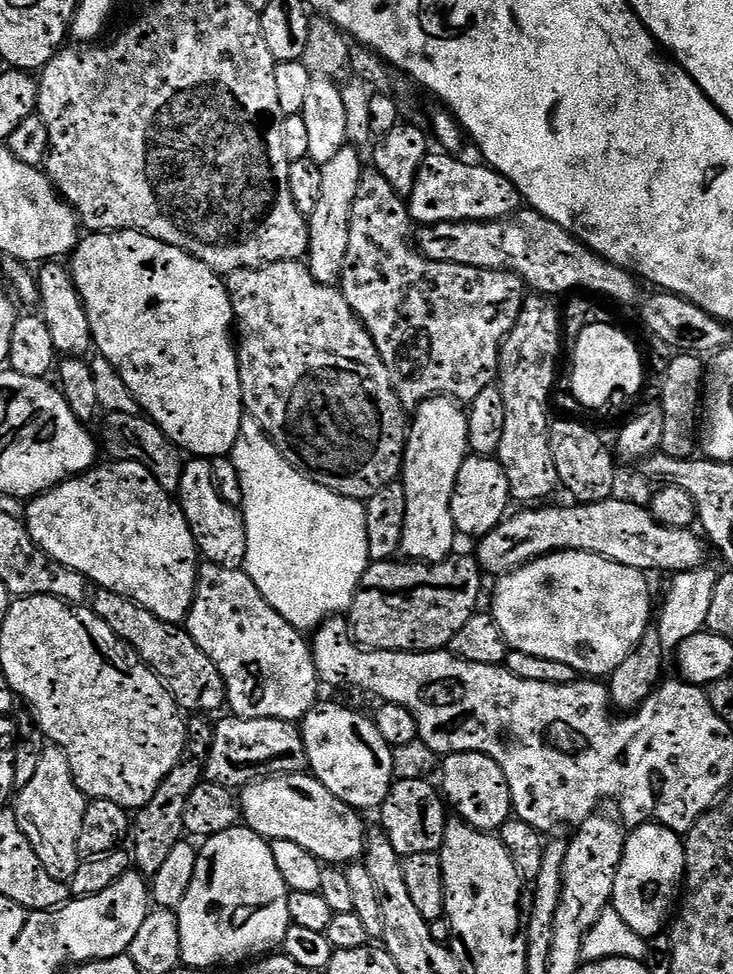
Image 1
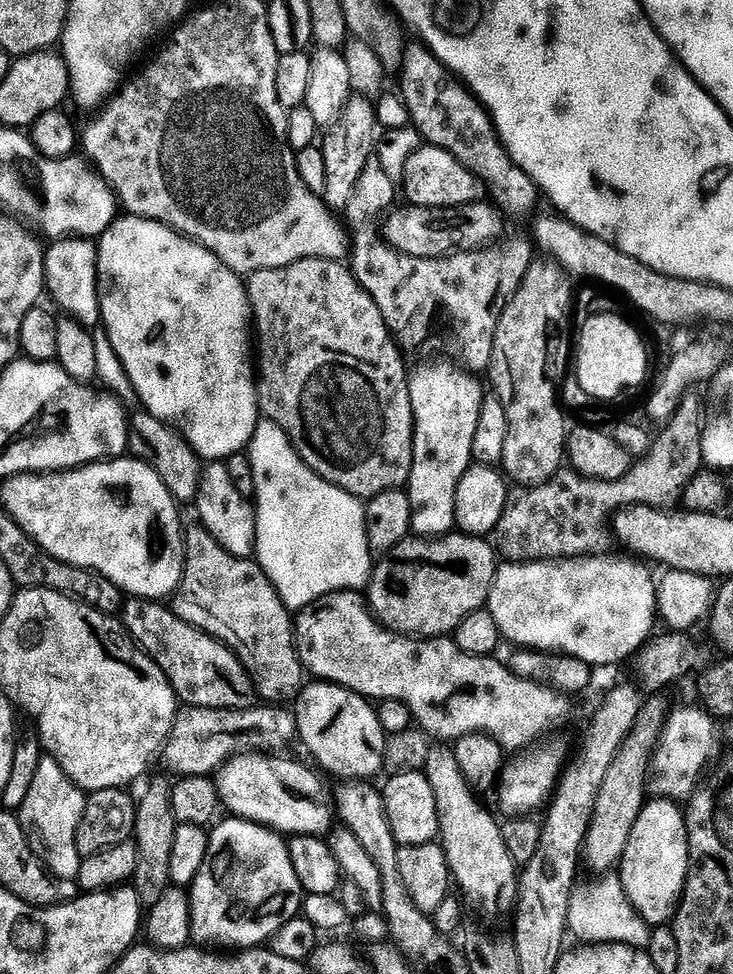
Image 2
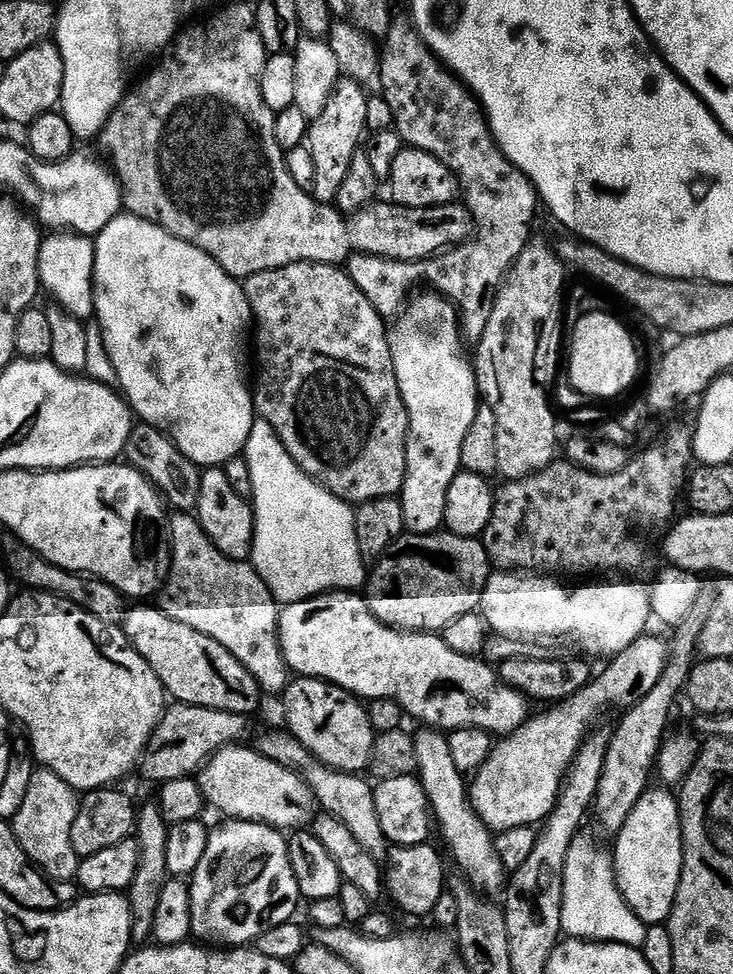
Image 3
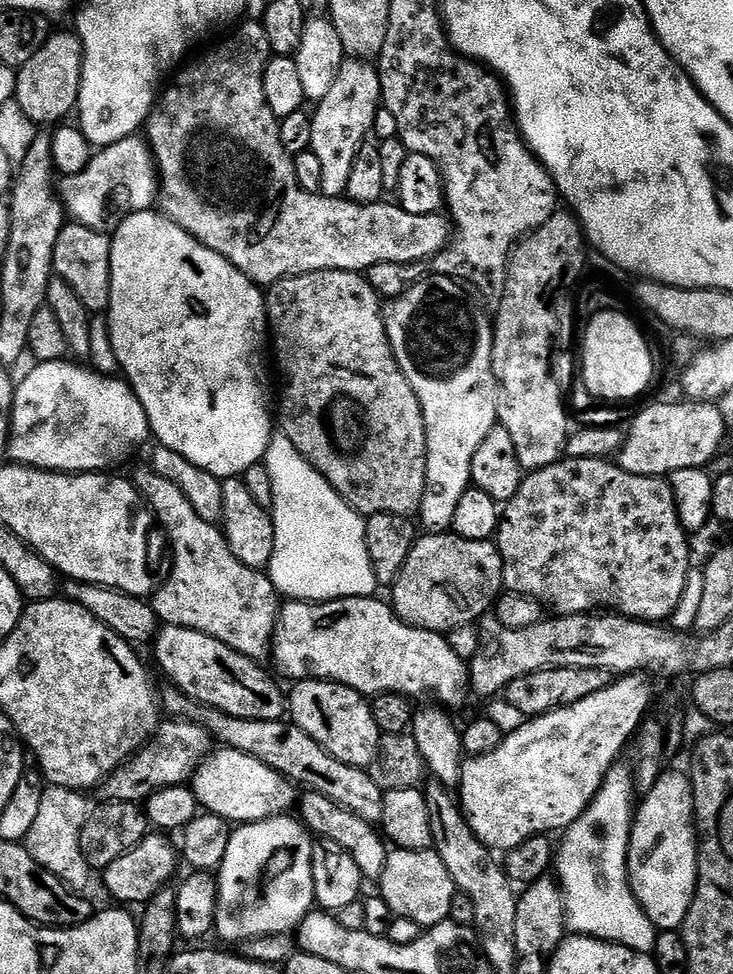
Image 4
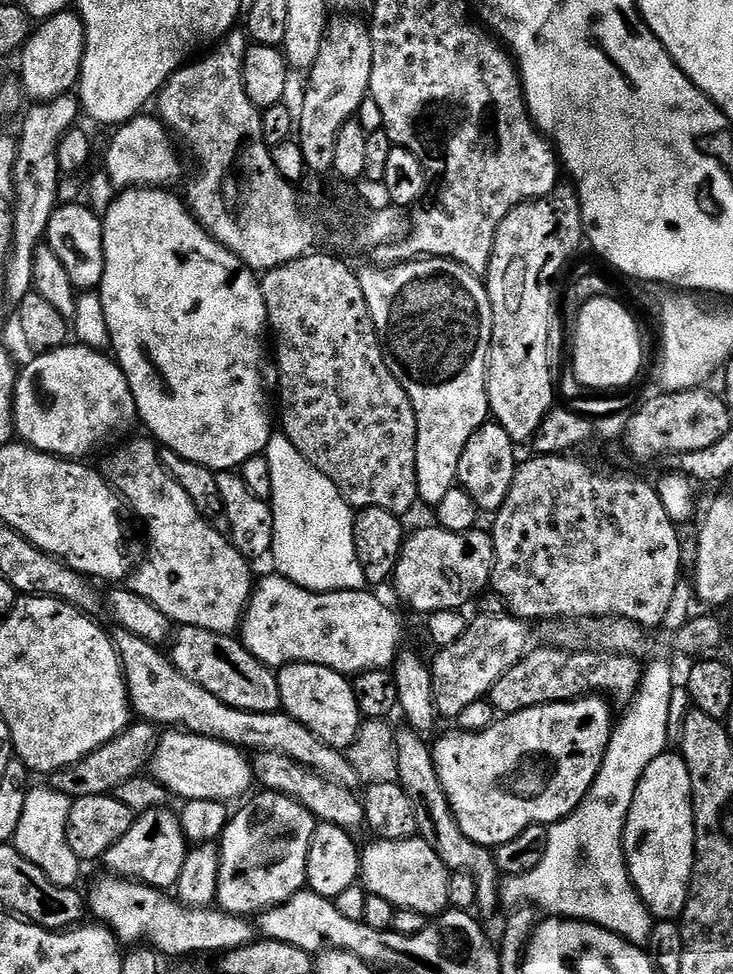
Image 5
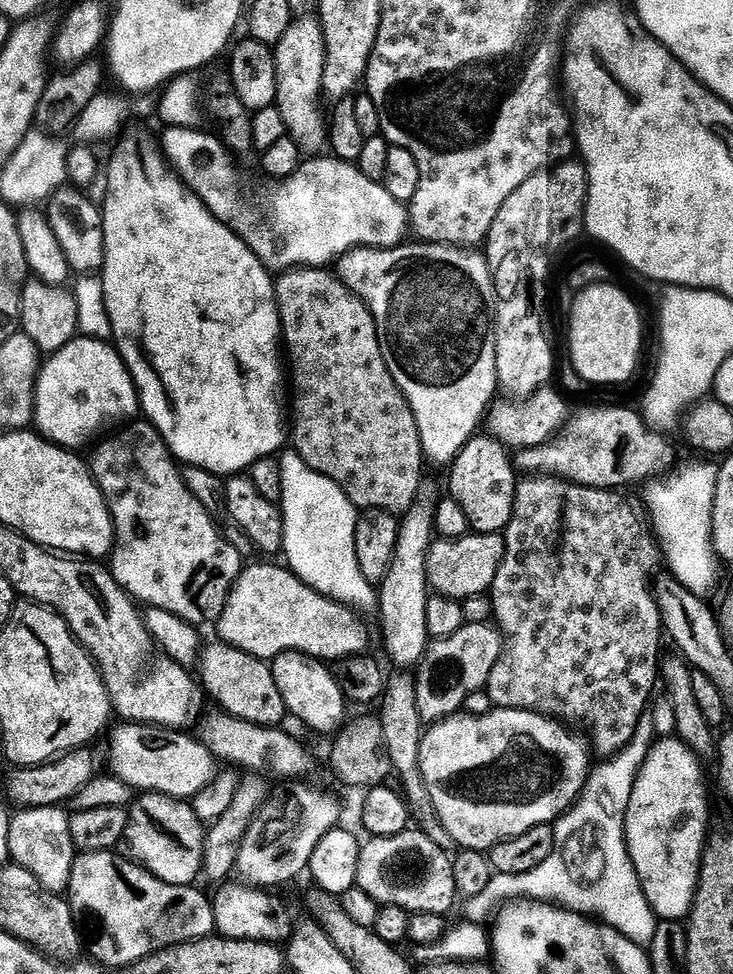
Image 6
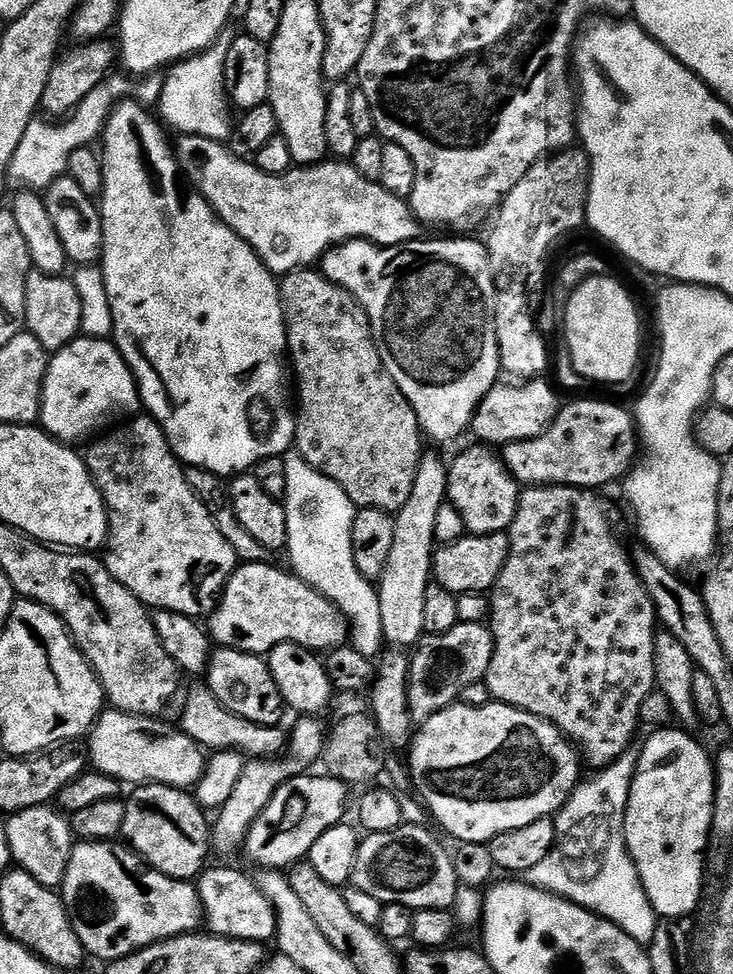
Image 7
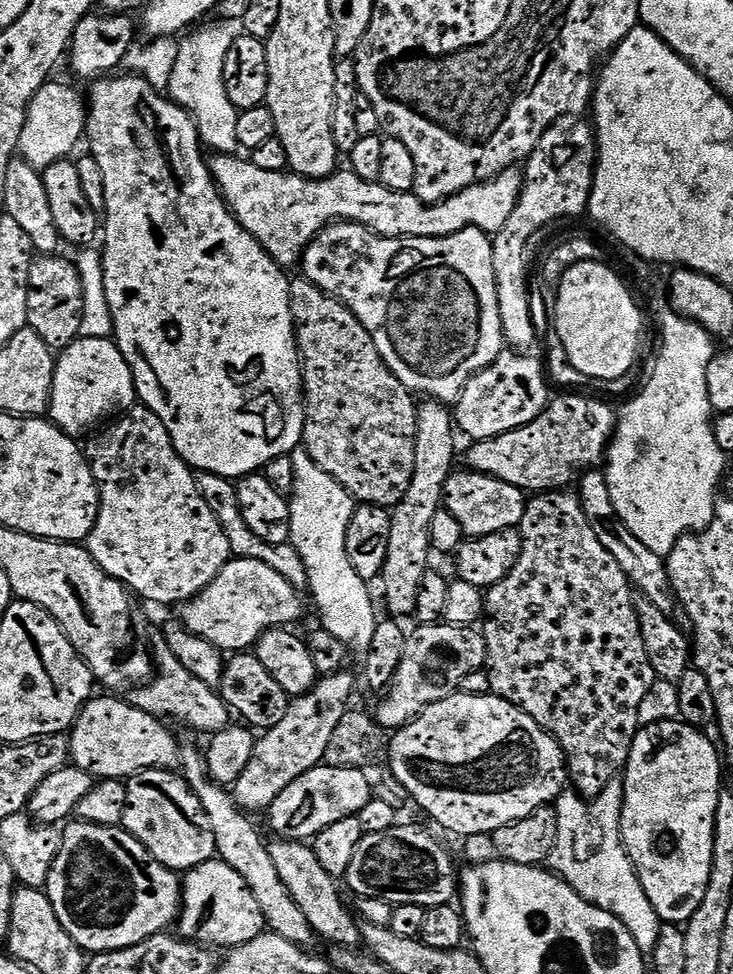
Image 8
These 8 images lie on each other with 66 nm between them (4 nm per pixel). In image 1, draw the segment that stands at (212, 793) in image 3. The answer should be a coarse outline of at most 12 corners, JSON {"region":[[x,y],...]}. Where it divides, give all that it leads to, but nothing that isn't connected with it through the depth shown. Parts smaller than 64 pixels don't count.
{"region":[[311,774],[253,779],[247,827],[325,865],[363,857],[357,809]]}

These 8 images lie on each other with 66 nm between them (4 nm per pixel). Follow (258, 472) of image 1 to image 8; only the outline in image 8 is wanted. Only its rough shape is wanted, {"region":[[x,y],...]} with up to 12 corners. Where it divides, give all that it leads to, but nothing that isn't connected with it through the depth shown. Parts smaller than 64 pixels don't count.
{"region":[[291,453],[292,547],[319,623],[353,653],[378,615],[346,554],[358,504]]}

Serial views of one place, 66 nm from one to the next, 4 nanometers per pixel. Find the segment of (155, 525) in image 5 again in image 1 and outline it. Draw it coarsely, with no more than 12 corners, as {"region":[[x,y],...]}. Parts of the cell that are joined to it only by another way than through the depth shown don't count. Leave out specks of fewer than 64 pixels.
{"region":[[204,562],[186,631],[239,719],[300,722],[305,633],[240,568]]}

